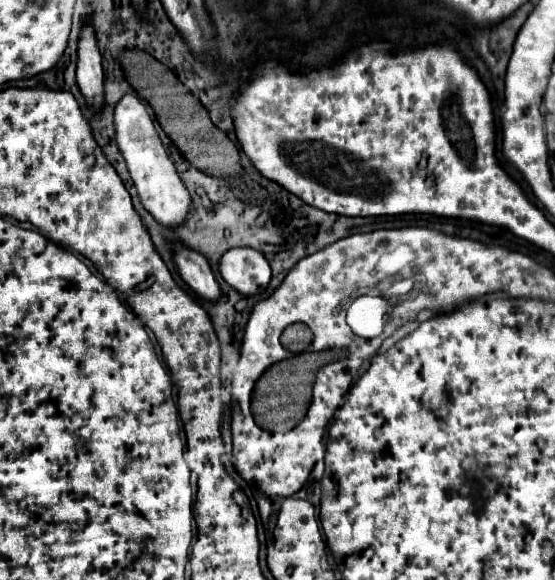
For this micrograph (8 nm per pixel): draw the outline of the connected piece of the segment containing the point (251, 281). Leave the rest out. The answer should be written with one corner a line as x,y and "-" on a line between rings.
247,247
229,249
219,263
221,277
241,295
259,295
271,281
271,267
267,259

